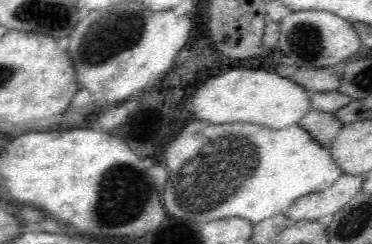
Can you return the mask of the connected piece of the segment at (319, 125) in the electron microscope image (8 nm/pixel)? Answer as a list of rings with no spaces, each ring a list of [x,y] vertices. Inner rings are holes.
[[[310,110],[299,121],[300,127],[312,135],[312,139],[322,146],[331,146],[338,132],[343,128],[333,112]]]

